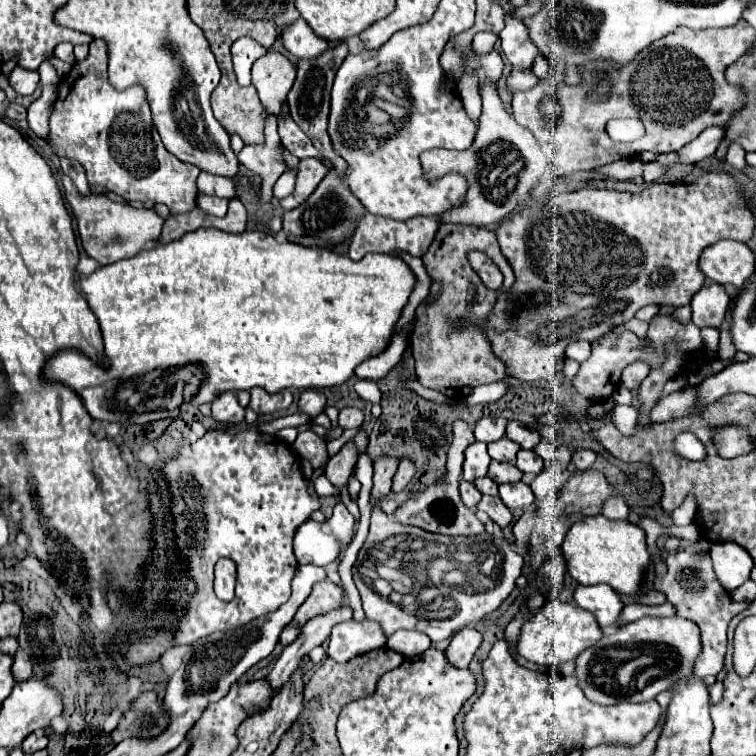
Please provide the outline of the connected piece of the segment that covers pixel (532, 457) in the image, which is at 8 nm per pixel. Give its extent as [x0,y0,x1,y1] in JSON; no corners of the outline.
[516,449,542,475]

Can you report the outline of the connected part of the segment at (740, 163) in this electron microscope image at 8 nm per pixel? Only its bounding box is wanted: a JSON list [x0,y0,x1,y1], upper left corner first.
[726,143,748,173]

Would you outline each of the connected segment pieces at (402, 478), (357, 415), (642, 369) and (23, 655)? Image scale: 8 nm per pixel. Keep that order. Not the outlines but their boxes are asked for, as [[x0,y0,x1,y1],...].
[[392,461,414,493],[338,407,364,429],[622,361,648,389],[12,649,32,681]]

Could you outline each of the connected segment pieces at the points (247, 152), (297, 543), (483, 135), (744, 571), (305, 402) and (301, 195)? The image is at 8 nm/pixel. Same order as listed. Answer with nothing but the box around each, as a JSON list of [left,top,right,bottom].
[[238,117,286,201],[294,503,356,565],[420,85,548,227],[710,543,754,591],[300,389,326,417],[280,159,328,211]]

